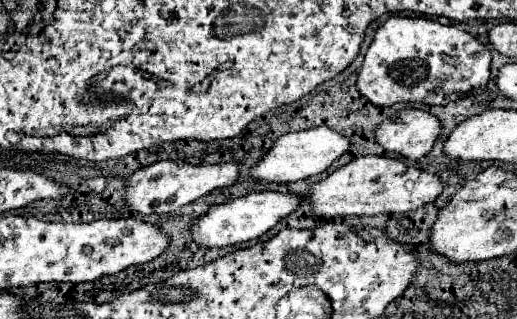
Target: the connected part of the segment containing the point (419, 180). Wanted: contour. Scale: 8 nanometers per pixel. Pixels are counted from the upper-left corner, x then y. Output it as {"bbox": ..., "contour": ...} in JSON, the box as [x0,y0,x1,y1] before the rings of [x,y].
{"bbox":[306,156,442,218],"contour":[[[358,156],[340,166],[336,172],[310,186],[306,194],[314,214],[324,218],[334,216],[378,216],[378,214],[404,214],[422,208],[436,200],[442,192],[442,182],[436,174],[410,168],[400,160],[384,156]]]}

